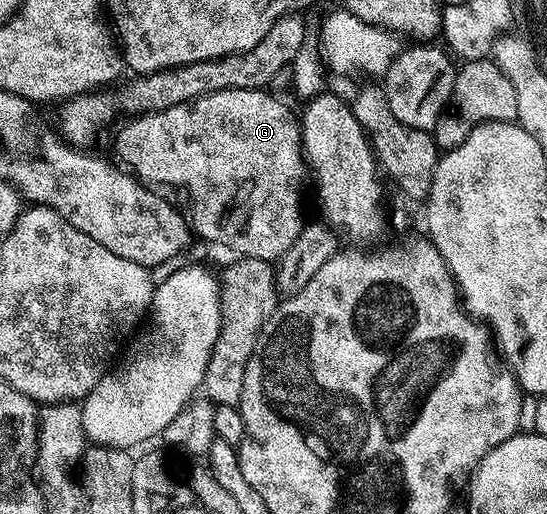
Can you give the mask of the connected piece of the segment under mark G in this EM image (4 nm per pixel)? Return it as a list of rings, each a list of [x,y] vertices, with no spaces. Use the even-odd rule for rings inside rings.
[[[223,88],[217,92],[208,92],[205,96],[197,96],[186,104],[175,104],[169,108],[163,108],[157,112],[146,112],[133,115],[116,132],[116,152],[120,155],[119,163],[142,184],[160,186],[165,184],[168,188],[188,188],[188,200],[192,203],[190,211],[190,227],[197,237],[209,240],[212,244],[221,244],[224,248],[236,252],[237,257],[258,258],[269,262],[279,261],[290,246],[294,246],[294,238],[298,238],[300,231],[304,229],[306,217],[304,217],[304,180],[306,184],[306,161],[304,148],[300,144],[300,121],[297,113],[291,112],[282,101],[271,91],[259,88]]]

